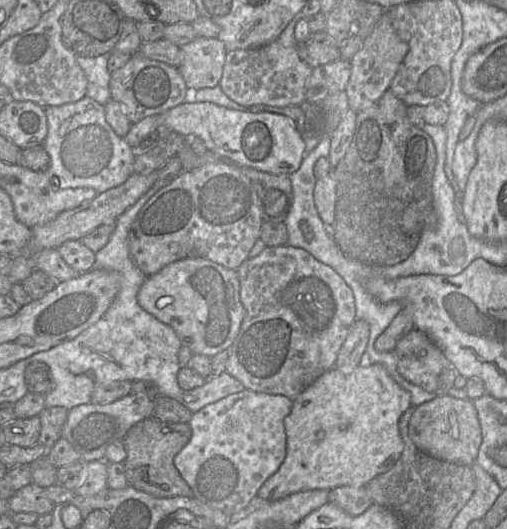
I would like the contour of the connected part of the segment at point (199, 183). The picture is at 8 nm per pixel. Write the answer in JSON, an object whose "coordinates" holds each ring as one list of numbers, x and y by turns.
{"coordinates":[[226,160,207,163,183,172,146,202,128,234,130,255,146,277,184,258,204,258,236,270,260,239,262,223,256,189,241,167]]}

